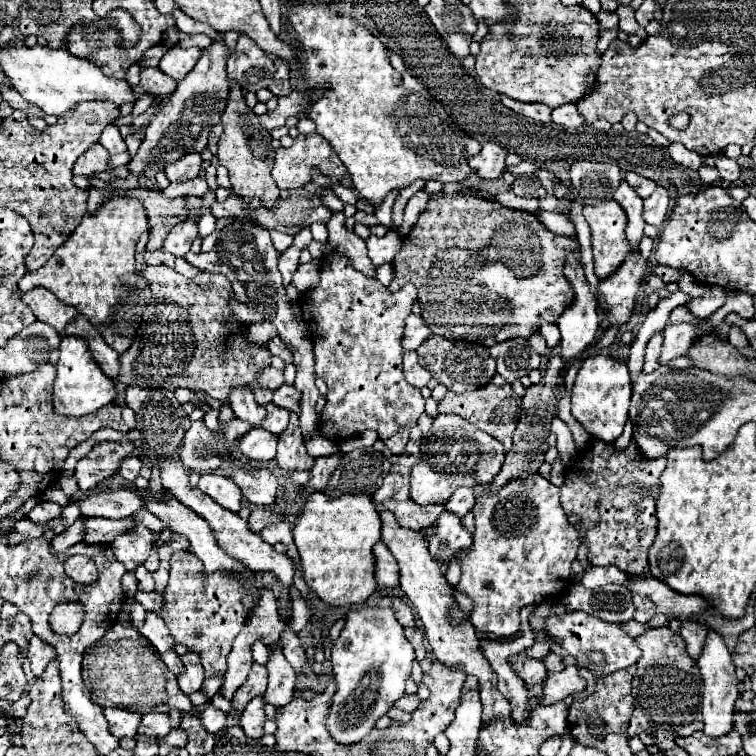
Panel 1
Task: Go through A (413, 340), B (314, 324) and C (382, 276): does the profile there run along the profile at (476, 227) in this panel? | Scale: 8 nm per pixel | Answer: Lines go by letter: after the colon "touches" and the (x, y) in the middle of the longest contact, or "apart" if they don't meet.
A: touches (425, 324)
B: touches (404, 285)
C: touches (392, 274)

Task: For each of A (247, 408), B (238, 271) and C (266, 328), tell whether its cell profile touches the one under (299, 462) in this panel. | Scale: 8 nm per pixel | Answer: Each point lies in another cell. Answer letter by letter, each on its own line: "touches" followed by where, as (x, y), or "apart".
A: apart
B: touches (299, 428)
C: apart

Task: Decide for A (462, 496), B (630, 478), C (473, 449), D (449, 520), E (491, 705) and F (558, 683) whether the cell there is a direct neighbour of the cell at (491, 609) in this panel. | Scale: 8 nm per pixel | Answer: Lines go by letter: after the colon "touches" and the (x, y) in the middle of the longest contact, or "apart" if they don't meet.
A: touches (474, 498)
B: touches (560, 503)
C: touches (481, 482)
D: touches (471, 543)
E: touches (473, 625)
F: apart

